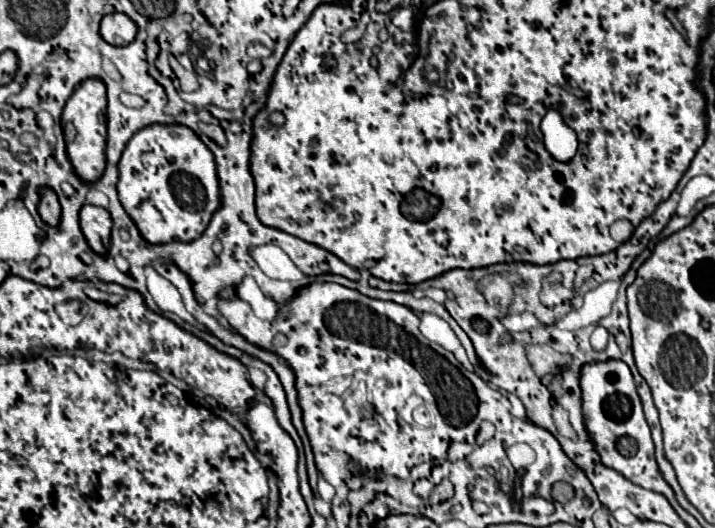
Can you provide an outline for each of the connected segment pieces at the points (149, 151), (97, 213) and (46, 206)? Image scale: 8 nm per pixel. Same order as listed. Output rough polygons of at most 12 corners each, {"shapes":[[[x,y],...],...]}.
{"shapes":[[[184,124],[128,140],[120,202],[150,244],[218,210],[214,154]],[[86,204],[80,226],[98,256],[110,248],[112,218],[108,210]],[[42,190],[40,218],[48,226],[60,224],[60,204],[52,190]]]}

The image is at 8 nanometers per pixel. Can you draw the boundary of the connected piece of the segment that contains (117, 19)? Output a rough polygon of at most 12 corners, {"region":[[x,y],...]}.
{"region":[[106,14],[100,36],[112,46],[126,46],[136,26],[126,14]]}

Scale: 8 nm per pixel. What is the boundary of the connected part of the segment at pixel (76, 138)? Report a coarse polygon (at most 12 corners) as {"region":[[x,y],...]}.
{"region":[[90,78],[66,102],[62,130],[76,176],[106,168],[106,88]]}

